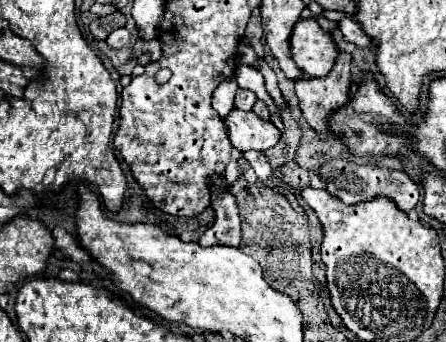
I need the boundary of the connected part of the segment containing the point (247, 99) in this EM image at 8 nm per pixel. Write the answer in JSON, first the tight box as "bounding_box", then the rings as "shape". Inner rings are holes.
{"bounding_box":[234,89,256,111],"shape":[[[238,89],[238,93],[235,95],[234,106],[238,109],[244,109],[244,111],[250,111],[256,101],[256,95],[248,89]]]}

